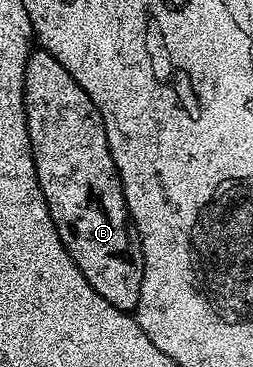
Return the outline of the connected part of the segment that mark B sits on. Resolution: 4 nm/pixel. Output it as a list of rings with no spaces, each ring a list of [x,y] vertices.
[[[40,48],[34,49],[25,61],[25,115],[37,183],[47,200],[59,240],[63,240],[79,272],[87,276],[91,288],[95,288],[95,292],[99,292],[107,304],[126,312],[136,311],[143,288],[143,252],[125,203],[121,177],[117,174],[115,160],[109,151],[107,132],[95,104],[91,104],[91,96],[87,96],[87,92],[75,84],[71,72],[67,72],[67,68],[63,68],[55,56]]]

